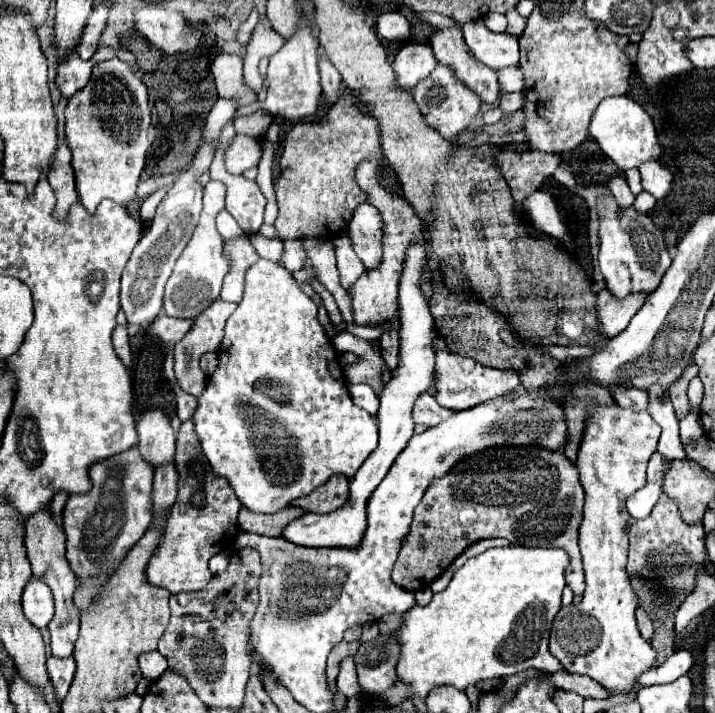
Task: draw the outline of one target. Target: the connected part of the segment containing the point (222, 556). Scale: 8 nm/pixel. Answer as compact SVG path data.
M218 553L218 555L214 555L214 557L210 559L210 571L212 571L214 575L220 575L220 573L226 571L228 563L230 563L230 555L228 555L228 553Z

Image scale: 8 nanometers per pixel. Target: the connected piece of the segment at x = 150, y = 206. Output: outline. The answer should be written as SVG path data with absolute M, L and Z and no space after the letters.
M162 187L160 191L156 191L156 193L152 193L144 203L142 203L142 207L140 207L140 217L144 219L144 221L150 221L152 217L154 217L154 213L156 213L156 207L158 207L158 203L164 199L164 195L166 195L166 187Z

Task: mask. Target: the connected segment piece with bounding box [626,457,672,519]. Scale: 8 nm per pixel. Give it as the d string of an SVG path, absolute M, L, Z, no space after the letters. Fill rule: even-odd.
M664 457L664 465L662 465L662 475L658 481L646 483L644 487L640 487L634 495L630 495L626 500L626 508L630 517L634 519L646 518L646 515L652 511L652 507L658 503L658 499L662 497L662 487L664 487L664 475L670 471L670 463L672 459Z

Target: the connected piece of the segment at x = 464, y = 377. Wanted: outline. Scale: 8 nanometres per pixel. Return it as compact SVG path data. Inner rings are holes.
M438 351L436 353L436 401L452 411L460 411L460 409L470 409L478 403L490 401L494 397L506 395L516 391L516 387L520 385L520 375L518 371L500 371L500 369L490 369L490 367L482 367L478 365L474 359L468 357L458 357L450 351Z

